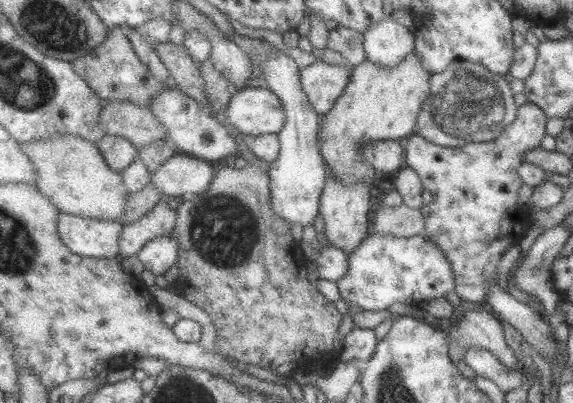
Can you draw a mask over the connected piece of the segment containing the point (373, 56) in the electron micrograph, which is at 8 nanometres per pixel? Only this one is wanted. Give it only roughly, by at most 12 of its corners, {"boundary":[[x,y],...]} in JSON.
{"boundary":[[392,16],[364,32],[366,60],[393,69],[414,50]]}

